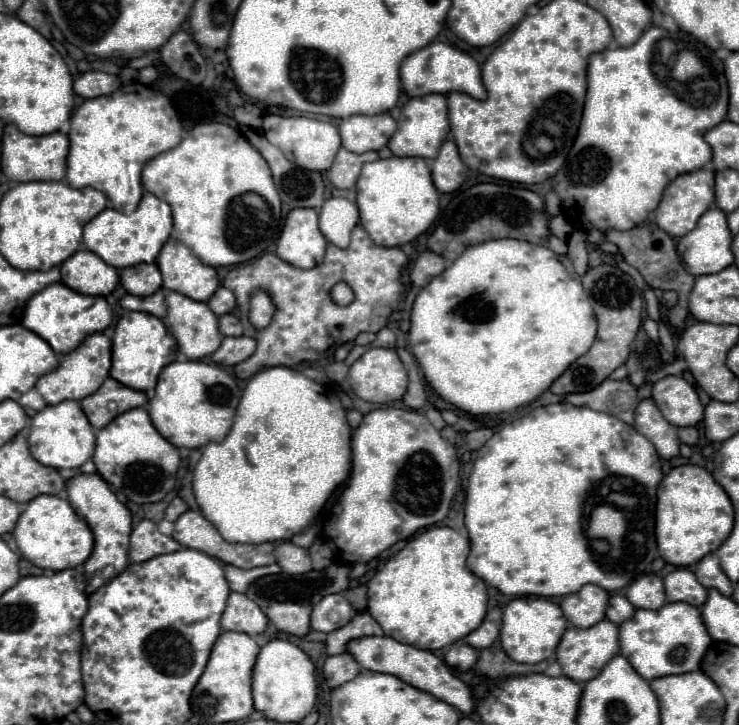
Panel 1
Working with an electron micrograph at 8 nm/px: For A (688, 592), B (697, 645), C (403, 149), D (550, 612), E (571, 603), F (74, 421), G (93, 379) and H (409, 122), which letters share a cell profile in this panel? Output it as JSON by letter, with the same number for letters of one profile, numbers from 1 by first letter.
{"A":1,"B":2,"C":3,"D":4,"E":5,"F":6,"G":7,"H":3}

